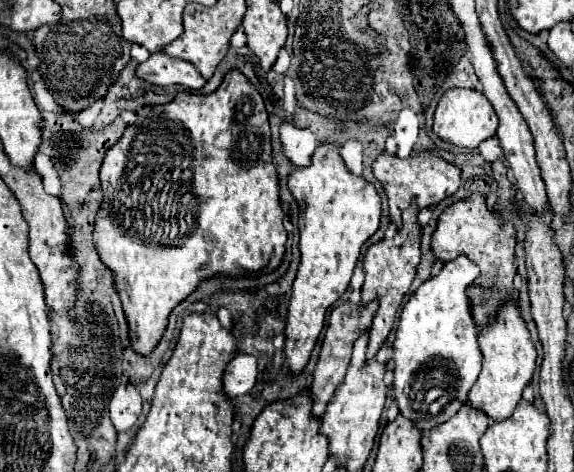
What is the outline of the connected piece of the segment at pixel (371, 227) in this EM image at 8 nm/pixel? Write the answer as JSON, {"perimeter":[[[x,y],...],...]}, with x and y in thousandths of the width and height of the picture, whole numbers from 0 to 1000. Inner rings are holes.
{"perimeter":[[[559,301],[549,318],[549,326],[542,331],[542,347],[531,356],[517,356],[503,369],[503,398],[514,415],[514,424],[521,428],[521,445],[524,445],[524,466],[521,466],[521,492],[524,492],[524,513],[521,513],[521,530],[524,530],[524,555],[521,555],[521,572],[517,572],[517,589],[510,597],[510,627],[503,640],[503,665],[500,665],[500,695],[497,695],[497,754],[503,767],[507,788],[521,792],[538,754],[542,742],[549,737],[549,725],[563,699],[566,686],[566,665],[573,657],[573,648],[580,648],[605,614],[611,581],[622,564],[622,551],[629,542],[629,521],[657,492],[660,483],[660,462],[664,462],[664,415],[653,403],[653,394],[646,386],[639,386],[632,373],[615,369],[598,335],[591,331],[591,314],[580,301]]]}

